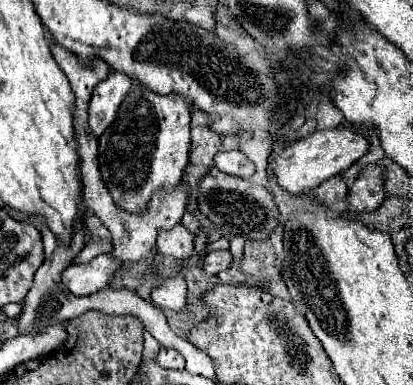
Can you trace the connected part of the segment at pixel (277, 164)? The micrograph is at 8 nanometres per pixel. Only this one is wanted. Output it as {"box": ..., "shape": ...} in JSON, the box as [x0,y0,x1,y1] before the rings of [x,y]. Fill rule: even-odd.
{"box":[270,127,368,195],"shape":[[[350,127],[344,129],[324,129],[314,131],[306,139],[290,143],[280,153],[276,153],[270,161],[270,173],[276,177],[278,185],[288,191],[290,195],[310,193],[326,179],[344,173],[352,163],[356,163],[368,151],[368,143],[362,133],[354,133]]]}

